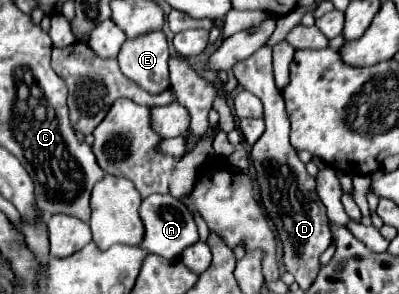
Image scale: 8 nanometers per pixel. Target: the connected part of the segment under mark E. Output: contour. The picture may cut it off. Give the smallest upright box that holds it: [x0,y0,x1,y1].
[118,31,170,93]

